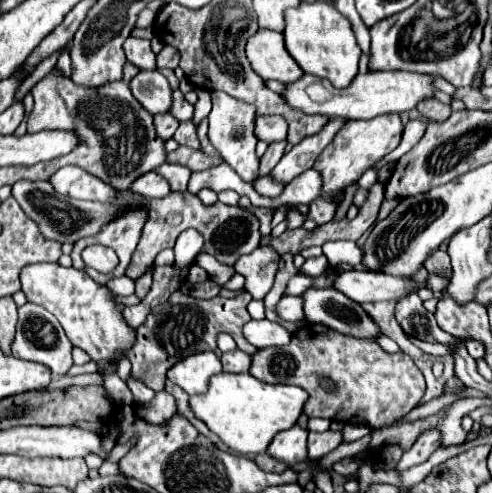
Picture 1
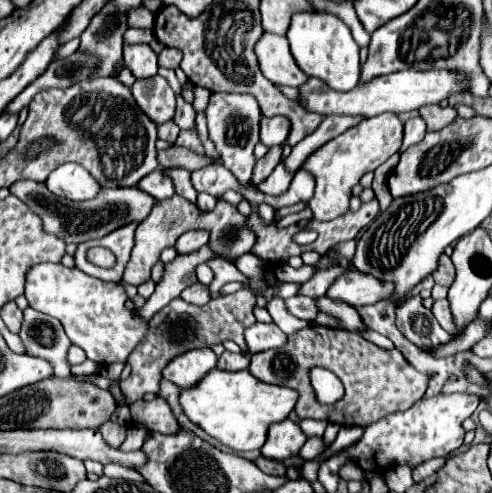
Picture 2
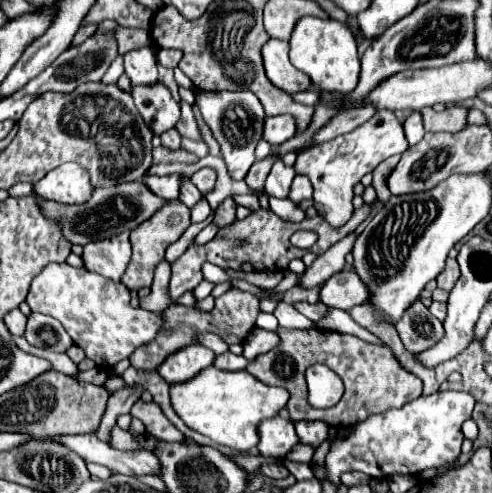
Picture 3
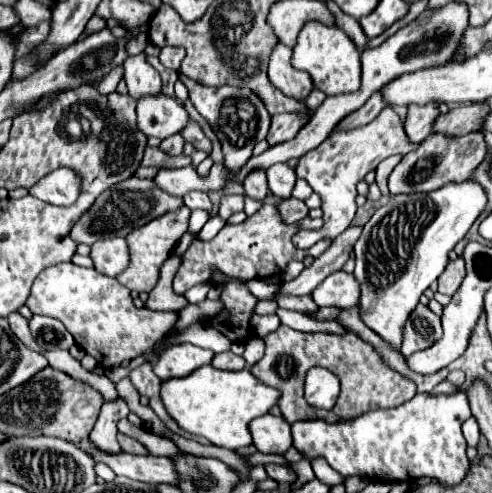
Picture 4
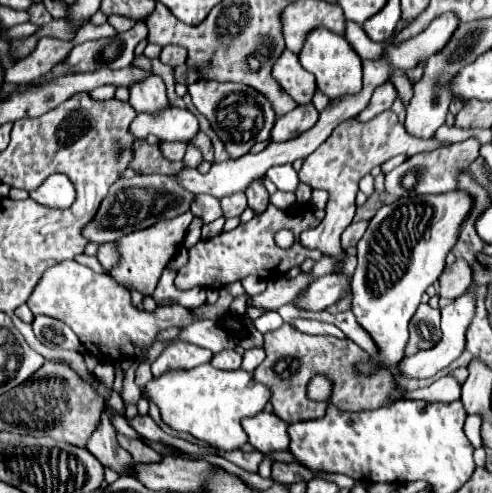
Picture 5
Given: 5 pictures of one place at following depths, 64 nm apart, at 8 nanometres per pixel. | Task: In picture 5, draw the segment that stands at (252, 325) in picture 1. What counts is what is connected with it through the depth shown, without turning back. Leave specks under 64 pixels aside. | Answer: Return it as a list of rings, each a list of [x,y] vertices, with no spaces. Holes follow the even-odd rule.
[[[252,348],[252,350],[246,350],[244,352],[244,362],[242,362],[242,368],[246,372],[254,372],[262,362],[264,362],[266,354],[264,354],[264,348]]]

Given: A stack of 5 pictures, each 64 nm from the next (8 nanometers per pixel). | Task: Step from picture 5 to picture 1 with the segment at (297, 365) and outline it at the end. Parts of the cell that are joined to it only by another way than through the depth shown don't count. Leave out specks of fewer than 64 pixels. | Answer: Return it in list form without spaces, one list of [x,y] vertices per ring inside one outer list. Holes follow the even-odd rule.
[[[304,324],[294,332],[290,344],[258,350],[252,356],[250,374],[266,384],[292,384],[308,392],[304,412],[308,418],[328,418],[344,424],[380,428],[416,408],[424,396],[424,376],[404,354],[388,354],[376,340],[356,340],[332,332],[322,324]],[[326,374],[336,382],[336,392],[324,392],[318,378]]]

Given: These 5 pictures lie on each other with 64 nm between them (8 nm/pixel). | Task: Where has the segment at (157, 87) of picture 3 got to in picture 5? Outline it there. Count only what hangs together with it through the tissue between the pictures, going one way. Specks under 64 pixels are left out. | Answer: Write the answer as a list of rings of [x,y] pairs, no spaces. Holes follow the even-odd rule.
[[[170,106],[168,110],[154,116],[138,114],[130,124],[130,132],[136,136],[136,140],[144,140],[148,134],[156,134],[160,140],[190,144],[198,130],[196,116],[176,106]]]

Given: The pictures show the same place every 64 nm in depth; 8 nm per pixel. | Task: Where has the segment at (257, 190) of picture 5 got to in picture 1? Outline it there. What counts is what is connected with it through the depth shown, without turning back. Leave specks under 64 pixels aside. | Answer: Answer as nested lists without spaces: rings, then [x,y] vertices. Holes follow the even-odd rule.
[[[286,140],[270,144],[266,154],[260,158],[260,176],[266,176],[272,172],[272,168],[280,162],[280,158],[284,156],[284,148],[286,148]]]

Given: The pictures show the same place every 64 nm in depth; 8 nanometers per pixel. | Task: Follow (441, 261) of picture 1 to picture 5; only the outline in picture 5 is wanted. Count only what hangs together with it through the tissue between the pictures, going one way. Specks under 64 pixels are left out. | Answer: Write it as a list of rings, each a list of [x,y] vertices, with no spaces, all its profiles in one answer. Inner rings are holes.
[[[458,258],[450,268],[446,268],[440,276],[440,296],[456,298],[468,290],[470,284],[470,268],[468,262]]]

